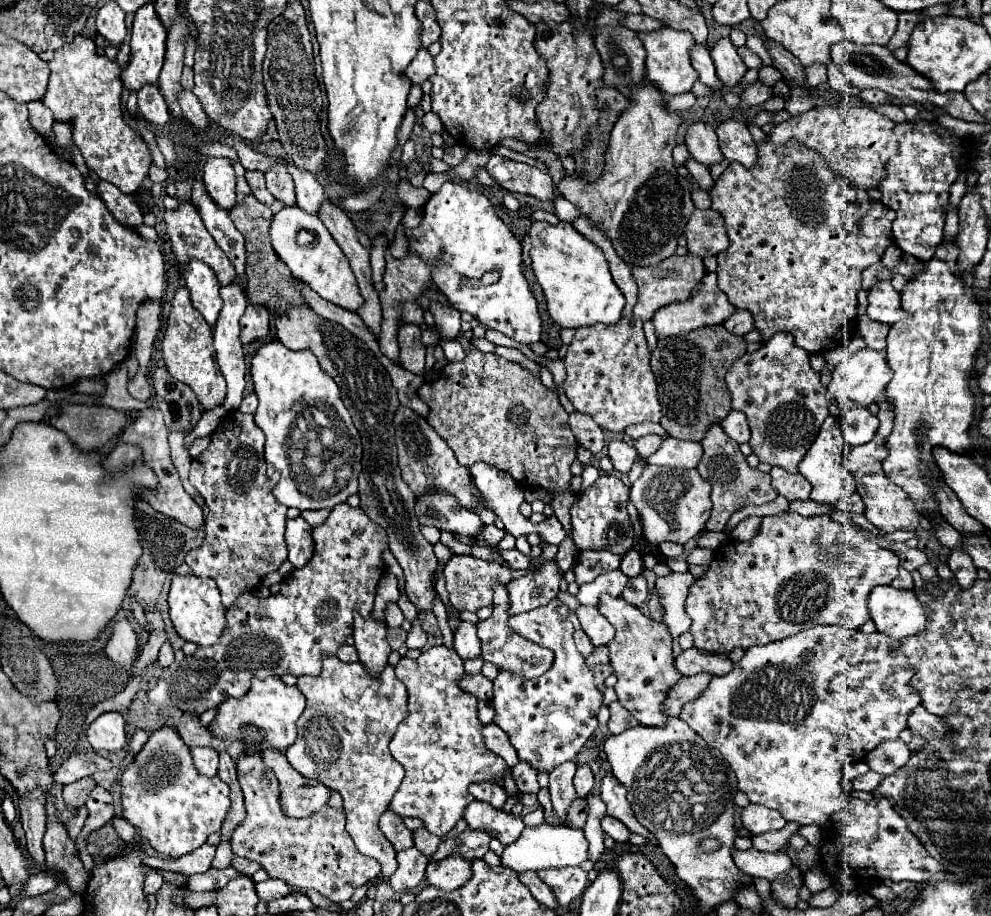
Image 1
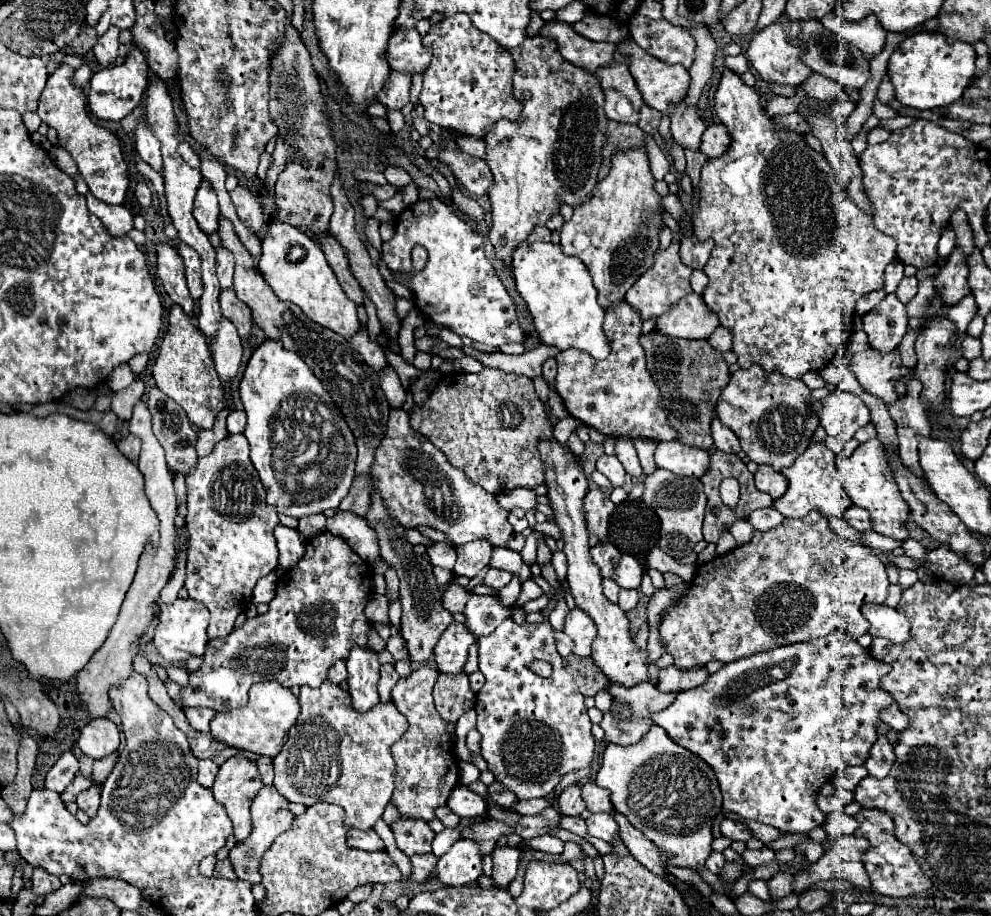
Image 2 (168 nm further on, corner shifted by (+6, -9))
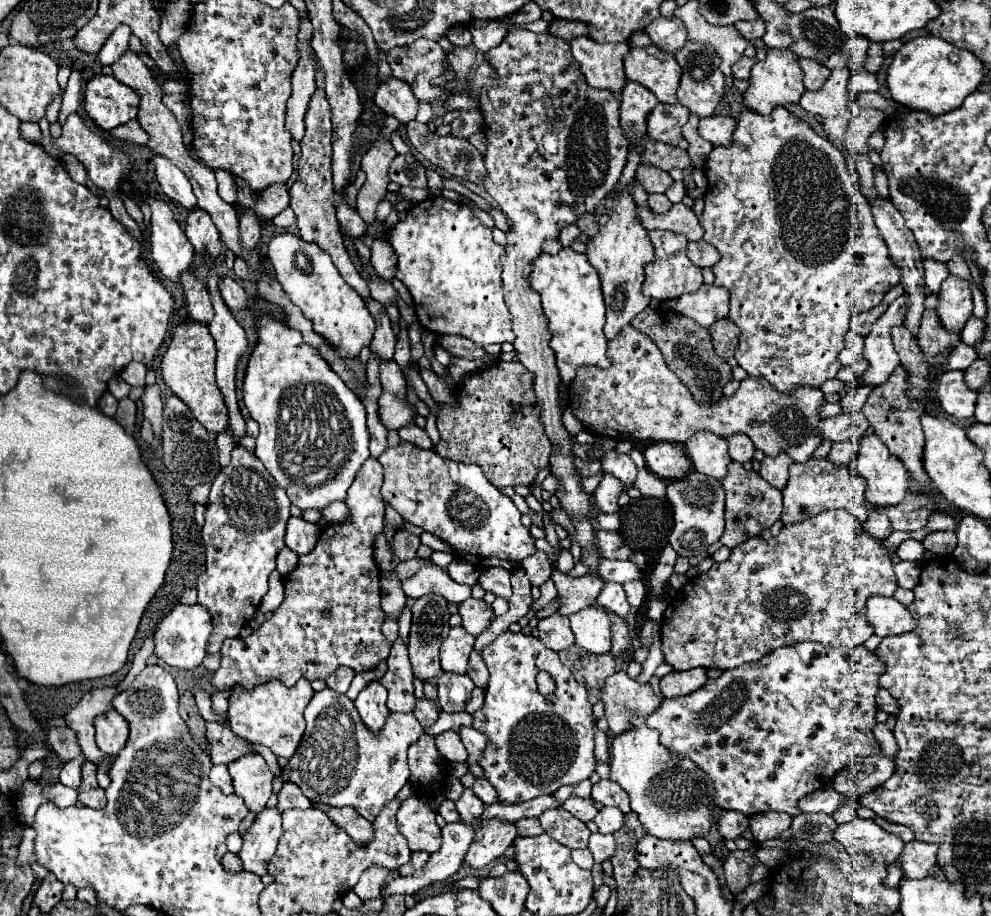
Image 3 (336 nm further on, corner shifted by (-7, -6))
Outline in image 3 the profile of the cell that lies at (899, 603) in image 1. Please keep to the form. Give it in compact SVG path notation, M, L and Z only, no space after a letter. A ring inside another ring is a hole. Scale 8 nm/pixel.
M872 597L868 599L866 609L868 609L866 617L870 619L874 633L878 637L908 633L918 623L910 615L910 611L902 603L898 603L894 597Z

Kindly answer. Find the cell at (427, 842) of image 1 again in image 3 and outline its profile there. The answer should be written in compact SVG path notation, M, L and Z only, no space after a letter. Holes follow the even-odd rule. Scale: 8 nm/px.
M414 793L400 805L396 819L398 831L406 837L410 851L436 853L442 847L442 833L436 823L436 813L426 797Z

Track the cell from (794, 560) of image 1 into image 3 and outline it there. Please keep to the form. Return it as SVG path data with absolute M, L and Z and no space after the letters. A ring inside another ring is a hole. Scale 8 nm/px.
M830 509L830 511L822 511L810 519L804 519L800 523L794 525L784 525L780 529L778 535L770 537L770 539L762 539L762 537L754 537L748 539L744 543L740 543L738 547L732 549L732 555L728 561L724 563L714 563L710 567L710 571L700 573L698 577L690 579L674 597L674 601L668 605L668 609L664 611L662 617L662 651L666 661L676 669L676 671L686 671L686 669L694 669L694 667L718 667L718 669L734 669L738 665L744 665L748 661L760 661L766 653L784 647L784 645L796 645L800 641L818 641L824 645L846 645L846 647L858 647L862 645L872 633L874 627L870 627L864 611L866 611L866 599L872 595L886 595L892 597L896 591L896 575L894 575L894 567L890 561L890 555L886 553L886 549L882 547L882 541L870 537L860 523L846 511L846 509Z

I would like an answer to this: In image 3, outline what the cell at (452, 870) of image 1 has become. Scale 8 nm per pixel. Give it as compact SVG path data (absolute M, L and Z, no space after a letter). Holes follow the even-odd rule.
M490 819L478 829L474 843L470 845L466 853L464 863L474 869L482 869L494 863L512 845L516 835L518 833L516 833L514 823L502 823L498 819Z

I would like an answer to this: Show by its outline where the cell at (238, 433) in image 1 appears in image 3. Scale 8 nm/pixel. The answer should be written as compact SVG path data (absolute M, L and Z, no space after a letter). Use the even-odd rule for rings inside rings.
M236 445L230 465L222 467L212 481L204 519L202 539L206 547L206 571L198 577L196 589L198 603L210 611L214 623L214 631L208 641L208 653L218 653L224 639L240 635L240 629L254 617L262 597L268 591L268 577L276 569L276 555L284 547L284 531L290 519L290 499L286 491L276 485L274 477L266 471L260 459L246 447Z

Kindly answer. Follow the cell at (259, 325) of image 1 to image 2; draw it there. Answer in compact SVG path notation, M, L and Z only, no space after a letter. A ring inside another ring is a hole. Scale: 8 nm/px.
M233 288L221 290L219 306L221 306L221 314L235 324L241 338L247 338L249 332L251 332L251 310L249 310L249 306L245 302L241 302L235 296Z

